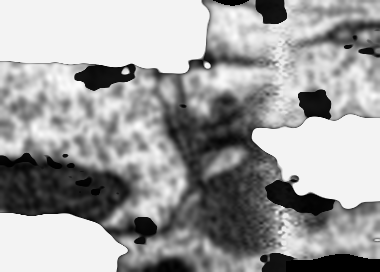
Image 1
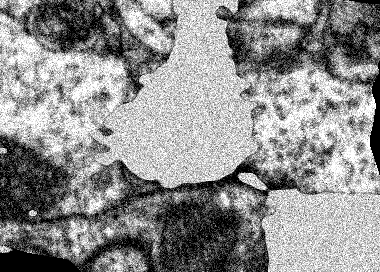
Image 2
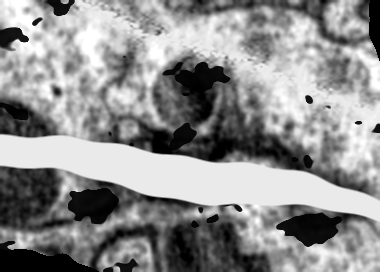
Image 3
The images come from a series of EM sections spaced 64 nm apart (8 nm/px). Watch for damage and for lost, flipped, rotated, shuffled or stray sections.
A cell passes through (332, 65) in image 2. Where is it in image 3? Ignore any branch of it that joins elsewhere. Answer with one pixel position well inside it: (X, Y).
(342, 23)

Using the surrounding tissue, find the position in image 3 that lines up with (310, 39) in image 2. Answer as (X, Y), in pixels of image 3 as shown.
(298, 2)

